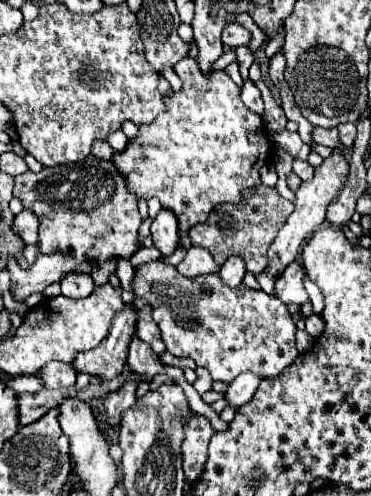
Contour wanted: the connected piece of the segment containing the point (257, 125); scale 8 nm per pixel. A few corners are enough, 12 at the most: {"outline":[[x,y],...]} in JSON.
{"outline":[[196,60],[110,162],[176,214],[180,244],[260,184],[276,148]]}

